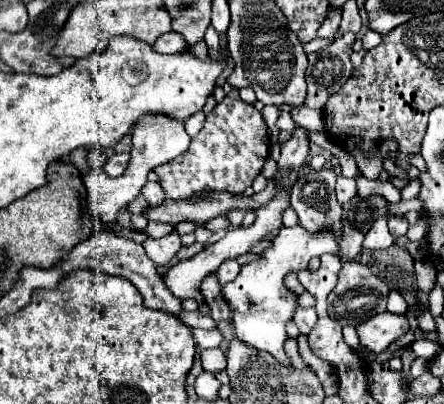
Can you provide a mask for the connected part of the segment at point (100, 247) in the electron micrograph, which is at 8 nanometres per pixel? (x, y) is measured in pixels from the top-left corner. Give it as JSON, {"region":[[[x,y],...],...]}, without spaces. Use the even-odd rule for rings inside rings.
{"region":[[[104,227],[96,235],[92,235],[90,239],[78,243],[74,247],[74,251],[70,251],[70,255],[64,261],[58,263],[58,267],[62,269],[62,273],[72,273],[76,269],[94,267],[94,269],[98,269],[102,273],[124,277],[124,279],[128,279],[128,281],[132,281],[136,285],[136,289],[144,297],[144,305],[148,305],[150,309],[162,309],[162,311],[168,311],[168,313],[174,313],[174,315],[178,315],[180,309],[182,309],[180,307],[180,301],[164,285],[164,281],[162,281],[162,277],[160,277],[154,261],[150,261],[146,257],[144,247],[138,245],[138,243],[134,243],[132,239],[112,235],[112,229],[110,227]]]}

